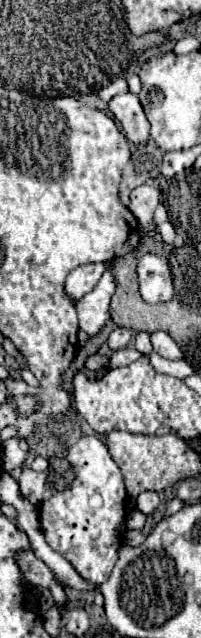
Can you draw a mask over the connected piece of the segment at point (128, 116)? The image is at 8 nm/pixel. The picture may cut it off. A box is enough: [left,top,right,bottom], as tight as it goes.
[108,93,150,145]

